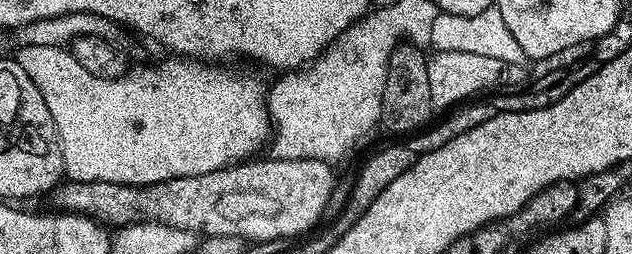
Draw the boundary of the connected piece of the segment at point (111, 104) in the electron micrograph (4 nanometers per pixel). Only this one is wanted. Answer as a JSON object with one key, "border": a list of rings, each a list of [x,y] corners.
{"border":[[[29,45],[20,47],[17,51],[17,62],[25,73],[29,73],[29,81],[37,85],[41,97],[45,97],[45,109],[49,109],[49,117],[53,117],[55,132],[59,138],[59,148],[63,158],[63,169],[68,180],[76,183],[85,181],[97,181],[98,183],[128,183],[131,187],[150,187],[156,183],[164,183],[167,179],[180,179],[181,177],[193,177],[201,173],[213,173],[222,167],[229,167],[237,163],[250,160],[258,156],[259,151],[268,142],[272,134],[271,120],[267,117],[267,91],[265,83],[255,75],[230,75],[227,71],[218,71],[218,66],[204,65],[199,61],[192,61],[186,57],[167,57],[164,63],[156,67],[135,67],[119,76],[118,79],[102,79],[93,77],[89,69],[80,65],[70,50],[53,45]]]}

